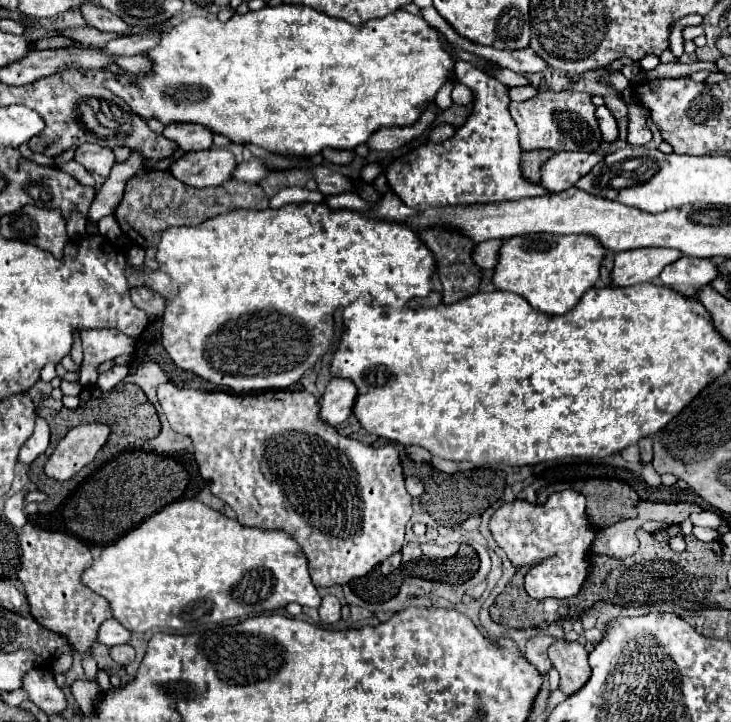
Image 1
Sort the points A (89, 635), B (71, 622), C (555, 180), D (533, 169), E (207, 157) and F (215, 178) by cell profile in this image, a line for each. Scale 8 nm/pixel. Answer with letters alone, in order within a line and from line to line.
A B
C
D
E F

